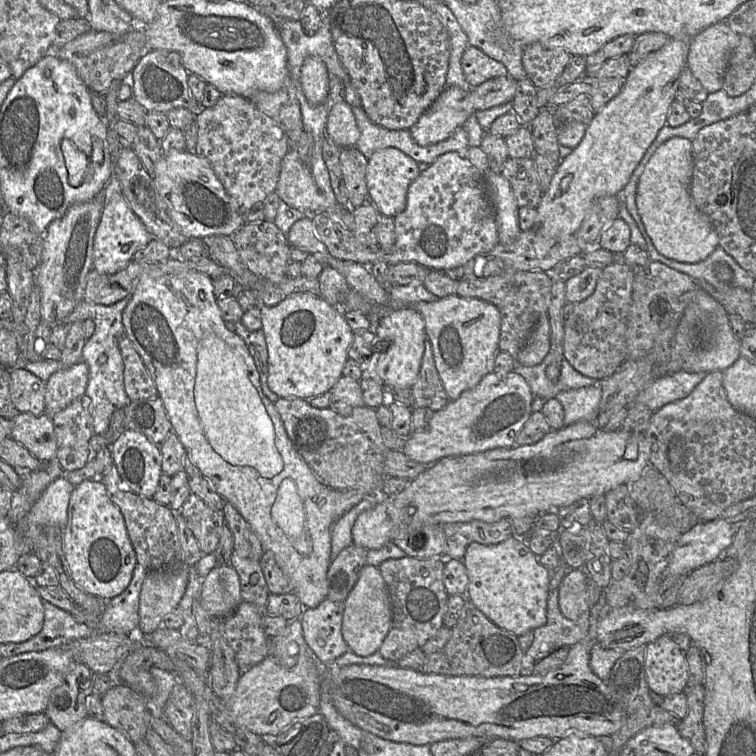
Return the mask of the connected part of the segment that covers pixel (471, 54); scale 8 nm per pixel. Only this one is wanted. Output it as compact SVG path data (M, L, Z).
M469 45L462 56L462 68L472 87L497 77L509 75L507 68L477 47Z

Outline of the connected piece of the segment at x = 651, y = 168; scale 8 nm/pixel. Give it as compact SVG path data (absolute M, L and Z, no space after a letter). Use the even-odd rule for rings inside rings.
M682 137L670 138L649 159L640 176L636 192L638 212L653 245L661 255L683 263L701 262L719 246L719 237L712 222L697 208L690 195L693 165L692 142Z

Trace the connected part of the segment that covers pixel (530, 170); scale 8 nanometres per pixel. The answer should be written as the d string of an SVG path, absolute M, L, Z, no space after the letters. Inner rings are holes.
M509 157L503 165L501 174L509 181L519 208L537 208L542 190L533 158Z

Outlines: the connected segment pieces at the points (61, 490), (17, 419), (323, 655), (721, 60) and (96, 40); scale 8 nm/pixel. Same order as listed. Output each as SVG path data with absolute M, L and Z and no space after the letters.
M63 475L53 480L27 514L27 528L29 524L51 524L64 532L68 505L75 486Z
M18 413L13 419L10 437L42 462L56 458L57 441L52 417Z
M325 598L317 606L305 608L300 616L303 637L323 663L331 663L350 651L341 632L344 601Z
M720 21L689 42L687 67L702 86L713 93L722 89L729 57L740 42L740 35Z
M135 28L124 34L91 30L53 50L58 57L70 62L91 92L97 94L106 93L120 81L128 81L134 66L150 51L144 28Z

